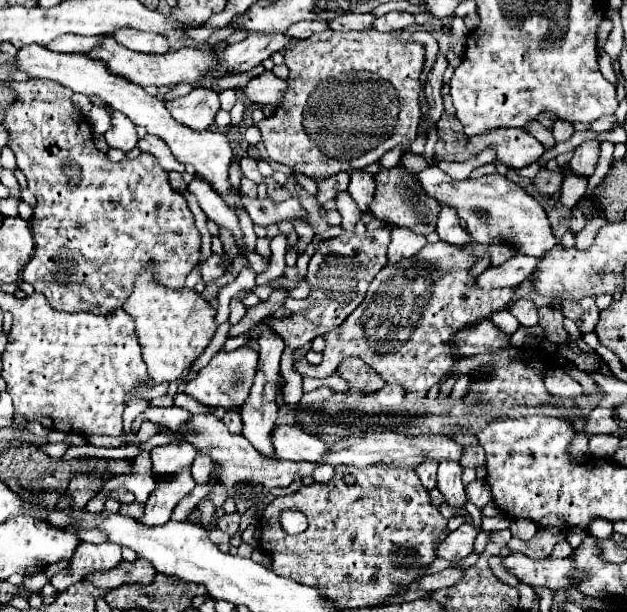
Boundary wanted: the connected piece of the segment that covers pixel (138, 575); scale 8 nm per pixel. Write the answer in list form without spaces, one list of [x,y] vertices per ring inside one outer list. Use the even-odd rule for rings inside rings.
[[[136,559],[134,563],[122,561],[120,565],[116,565],[116,569],[110,571],[92,573],[84,577],[84,581],[90,581],[98,587],[114,589],[120,585],[148,585],[154,581],[154,577],[156,577],[156,569],[152,569],[152,563]]]

